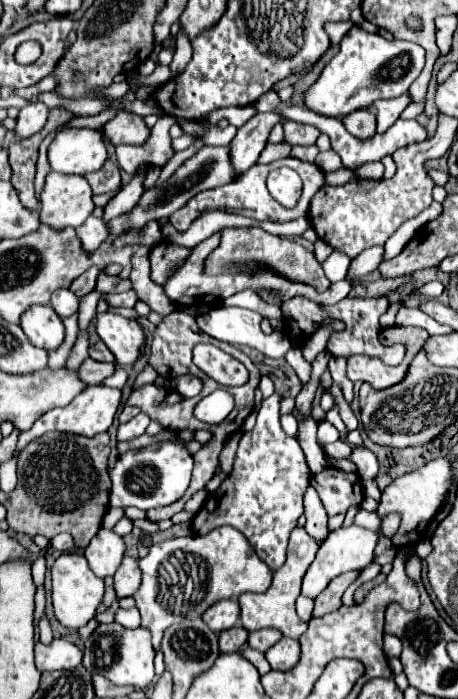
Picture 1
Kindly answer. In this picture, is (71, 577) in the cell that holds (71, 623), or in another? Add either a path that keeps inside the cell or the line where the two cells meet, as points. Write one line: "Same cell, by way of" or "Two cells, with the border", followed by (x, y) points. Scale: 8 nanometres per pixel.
Same cell, by way of (71, 600)

